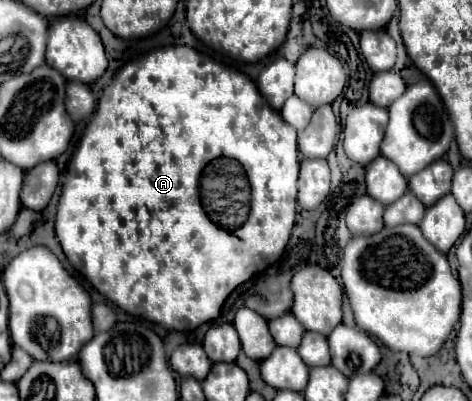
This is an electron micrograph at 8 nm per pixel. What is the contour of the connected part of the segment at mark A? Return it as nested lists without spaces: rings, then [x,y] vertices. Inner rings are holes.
[[[185,45],[153,51],[121,67],[79,141],[59,199],[55,233],[69,263],[117,307],[171,331],[191,331],[213,321],[237,285],[283,255],[295,225],[297,131],[277,111],[261,105],[257,85],[241,75],[245,73],[225,69],[221,63],[203,63],[203,57]]]

